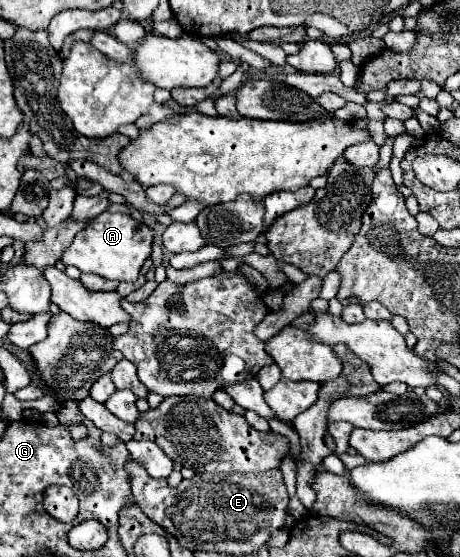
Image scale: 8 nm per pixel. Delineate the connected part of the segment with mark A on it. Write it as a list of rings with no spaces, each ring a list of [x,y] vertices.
[[[103,212],[97,218],[93,218],[93,222],[87,222],[81,234],[73,238],[71,246],[61,254],[61,262],[65,266],[77,266],[81,272],[99,274],[107,280],[135,282],[143,262],[151,254],[151,242],[153,230],[149,226],[139,224],[135,218],[127,214]]]

